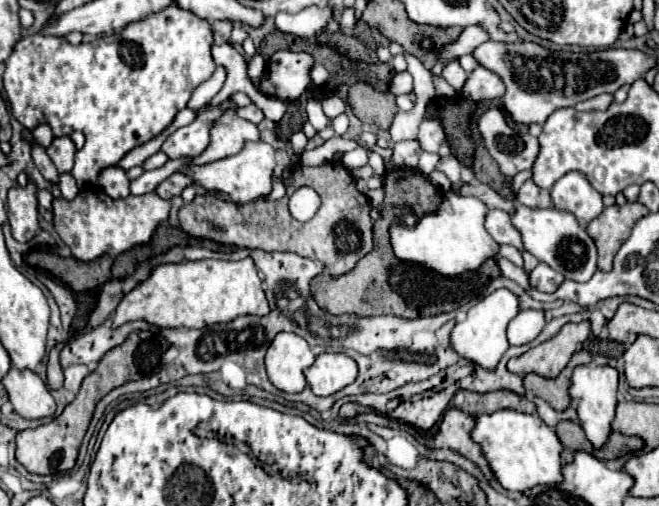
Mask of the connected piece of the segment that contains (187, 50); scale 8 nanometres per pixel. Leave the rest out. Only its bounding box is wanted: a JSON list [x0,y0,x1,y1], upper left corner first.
[3,6,215,190]

